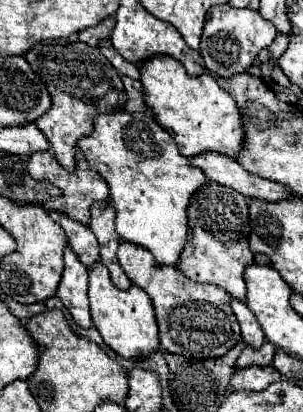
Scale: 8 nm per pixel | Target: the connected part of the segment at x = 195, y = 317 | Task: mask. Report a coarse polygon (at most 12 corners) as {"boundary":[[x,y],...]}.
{"boundary":[[122,241],[118,263],[150,295],[160,349],[224,355],[240,339],[230,293]]}

